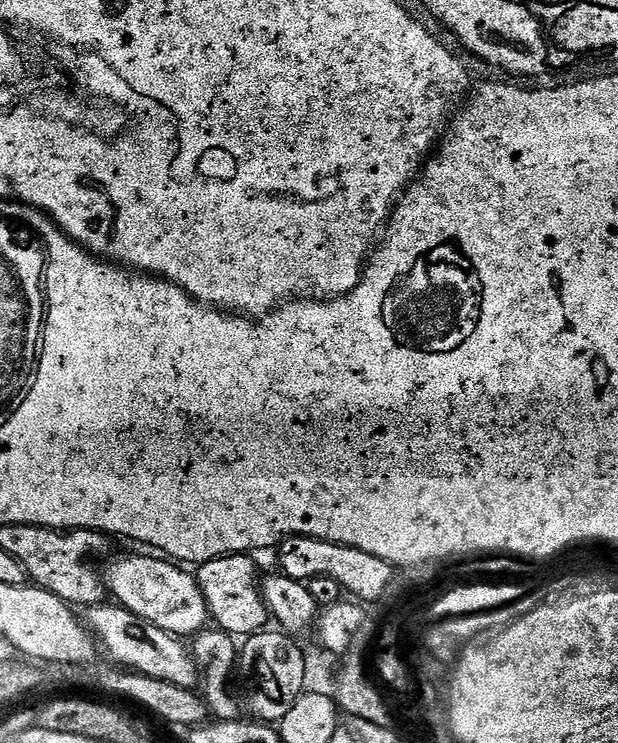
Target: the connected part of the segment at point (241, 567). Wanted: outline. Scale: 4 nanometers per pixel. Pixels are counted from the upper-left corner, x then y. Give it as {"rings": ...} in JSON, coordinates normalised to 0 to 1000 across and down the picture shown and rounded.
{"rings":[[[383,746],[380,748],[361,748],[351,754],[341,754],[322,760],[316,778],[324,785],[327,799],[333,805],[333,816],[341,838],[358,851],[367,851],[377,859],[413,857],[427,845],[427,838],[435,838],[437,825],[427,813],[427,801],[421,797],[417,774],[414,775],[414,759],[406,747]]]}

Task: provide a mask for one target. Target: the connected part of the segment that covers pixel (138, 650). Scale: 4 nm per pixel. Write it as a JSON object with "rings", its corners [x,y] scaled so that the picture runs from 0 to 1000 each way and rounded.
{"rings":[[[186,810],[152,813],[141,820],[139,844],[168,872],[183,883],[189,895],[202,900],[228,904],[233,910],[256,913],[262,918],[282,918],[282,923],[316,927],[325,919],[327,906],[317,896],[306,868],[290,856],[269,848],[256,848],[236,832],[223,832],[210,821],[194,817]]]}

